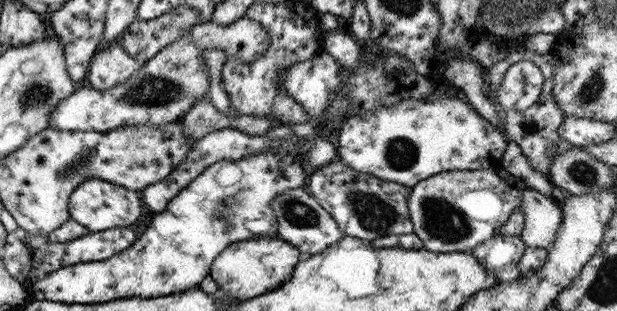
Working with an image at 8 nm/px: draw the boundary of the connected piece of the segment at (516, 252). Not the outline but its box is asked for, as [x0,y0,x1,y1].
[466,234,524,274]

